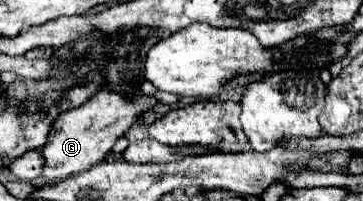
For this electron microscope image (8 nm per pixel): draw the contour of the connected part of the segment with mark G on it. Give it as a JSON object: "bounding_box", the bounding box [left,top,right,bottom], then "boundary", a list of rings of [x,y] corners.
{"bounding_box":[40,89,156,183],"boundary":[[[104,89],[96,93],[96,97],[90,97],[84,105],[62,113],[56,119],[56,125],[48,135],[48,141],[40,149],[44,157],[42,177],[48,183],[56,183],[56,181],[62,181],[64,177],[72,177],[100,163],[110,153],[116,139],[122,137],[122,133],[138,119],[138,115],[154,105],[156,101],[146,95],[140,95],[136,101],[132,101]]]}

